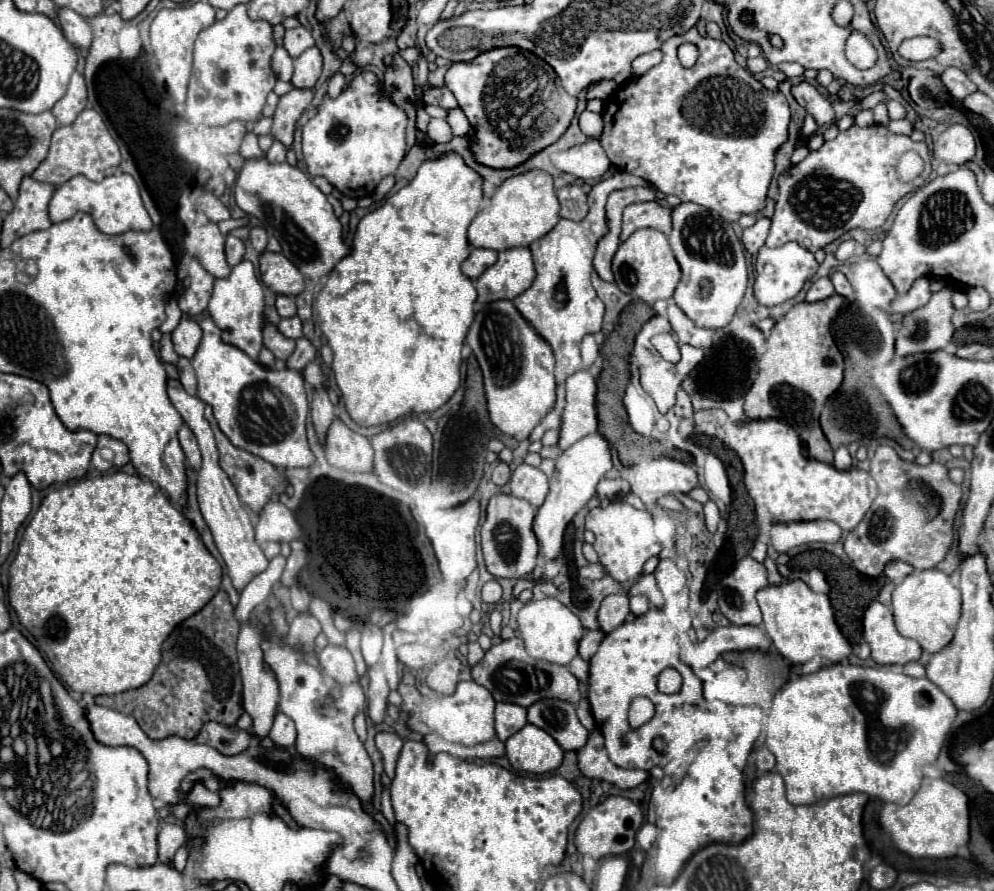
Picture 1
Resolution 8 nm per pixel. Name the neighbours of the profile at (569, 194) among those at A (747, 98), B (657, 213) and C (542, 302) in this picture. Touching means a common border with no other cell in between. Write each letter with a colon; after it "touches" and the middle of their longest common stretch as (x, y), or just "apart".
A: apart
B: apart
C: touches (587, 212)

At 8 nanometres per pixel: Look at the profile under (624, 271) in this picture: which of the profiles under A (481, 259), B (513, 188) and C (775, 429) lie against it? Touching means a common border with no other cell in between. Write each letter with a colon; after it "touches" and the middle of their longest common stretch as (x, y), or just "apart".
A: apart
B: apart
C: apart

